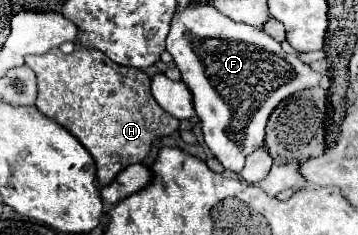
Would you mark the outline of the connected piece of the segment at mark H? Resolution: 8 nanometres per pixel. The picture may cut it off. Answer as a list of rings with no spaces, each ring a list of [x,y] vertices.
[[[55,47],[43,55],[27,55],[25,63],[37,75],[37,109],[83,143],[95,159],[101,187],[109,185],[125,167],[143,161],[157,139],[179,129],[179,119],[165,113],[153,99],[145,71],[115,65],[97,49],[77,47],[65,55]]]

